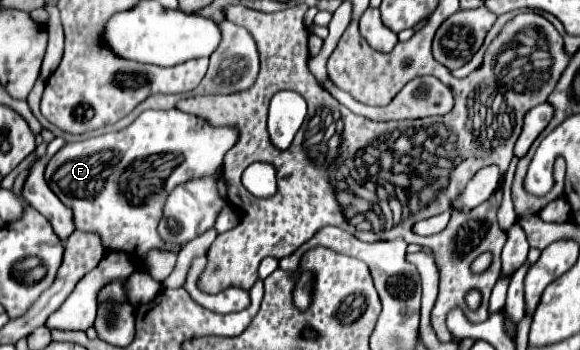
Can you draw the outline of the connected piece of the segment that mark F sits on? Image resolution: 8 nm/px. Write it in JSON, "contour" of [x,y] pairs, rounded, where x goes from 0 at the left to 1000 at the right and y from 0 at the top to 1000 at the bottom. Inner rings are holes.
{"contour":[[[252,314],[210,377],[117,406],[79,474],[90,549],[128,600],[134,657],[172,663],[186,714],[252,737],[259,714],[307,726],[310,697],[283,691],[269,663],[290,554],[331,514],[376,497],[390,434],[410,406],[410,366],[369,366],[334,326],[297,314]]]}

